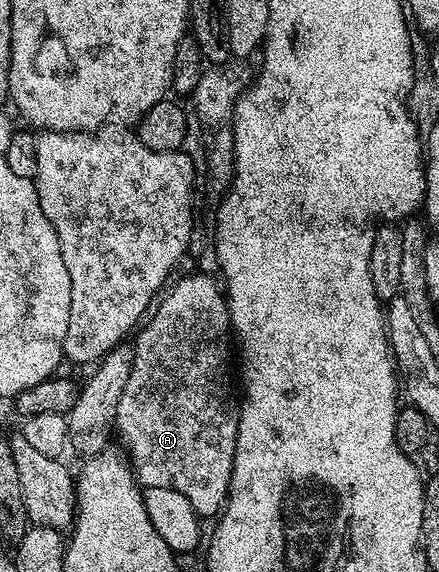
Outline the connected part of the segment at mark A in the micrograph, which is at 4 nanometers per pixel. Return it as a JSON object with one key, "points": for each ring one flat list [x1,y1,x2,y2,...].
{"points":[[194,273,191,277,182,277,178,282,176,281,165,290,164,296,157,302,156,308,149,314,148,320,137,330,136,336,133,338,134,358,128,375,128,383,124,383,124,391,120,395,120,401,114,412,116,437,117,440,118,437,122,440,123,447,121,446,121,448,128,454,128,460,133,468,134,476,138,479,139,486,172,487,172,491,180,491,180,495,184,495,184,499,188,499,188,503,192,503,192,507,198,512,199,518,219,516,226,504,226,497,230,494,240,408,237,400,230,401,230,349,232,353,230,309,226,305,226,294,223,286,217,280,214,282,212,278,205,277,202,273]]}

